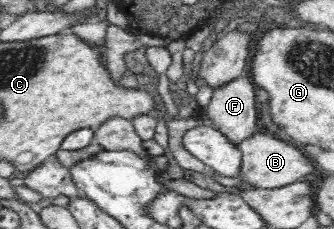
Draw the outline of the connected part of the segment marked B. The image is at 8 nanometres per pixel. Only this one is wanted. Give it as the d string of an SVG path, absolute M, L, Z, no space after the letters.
M255 132L244 138L239 147L242 152L241 180L248 180L257 189L274 189L297 181L305 181L310 174L318 174L314 162L290 142L277 139L267 133Z

